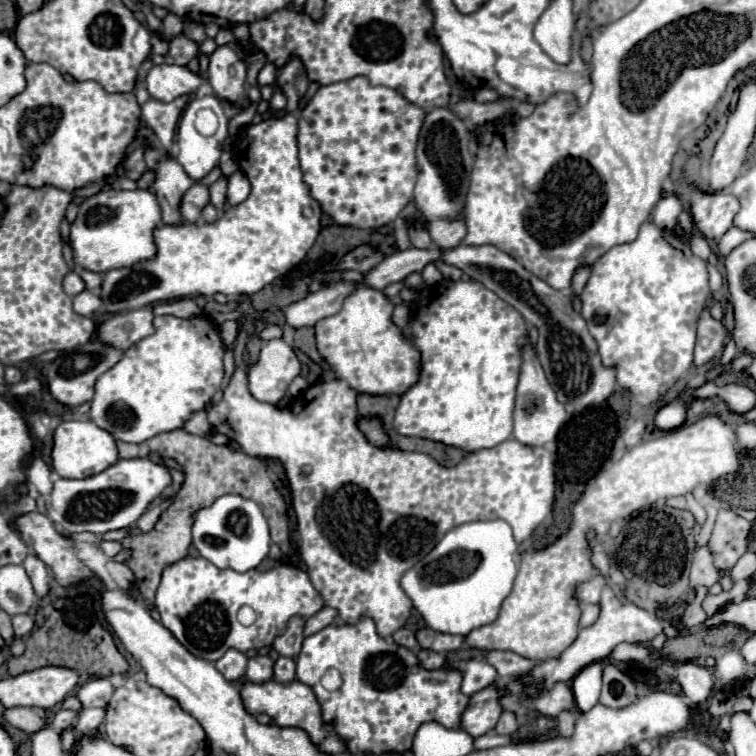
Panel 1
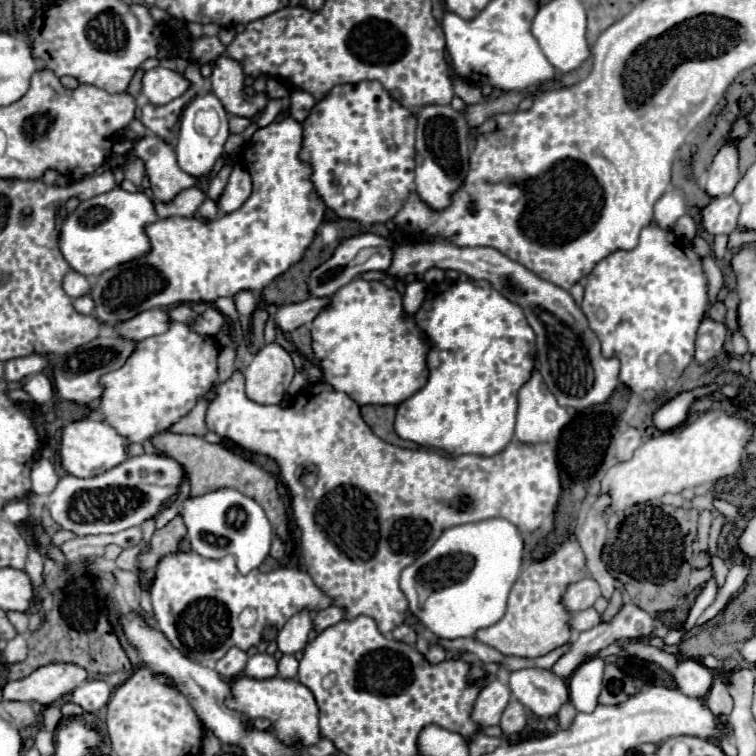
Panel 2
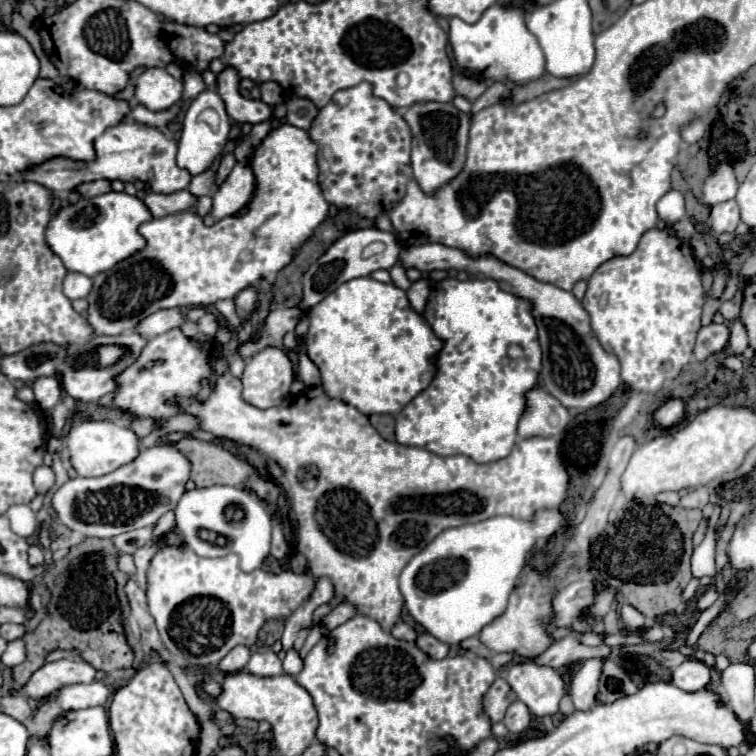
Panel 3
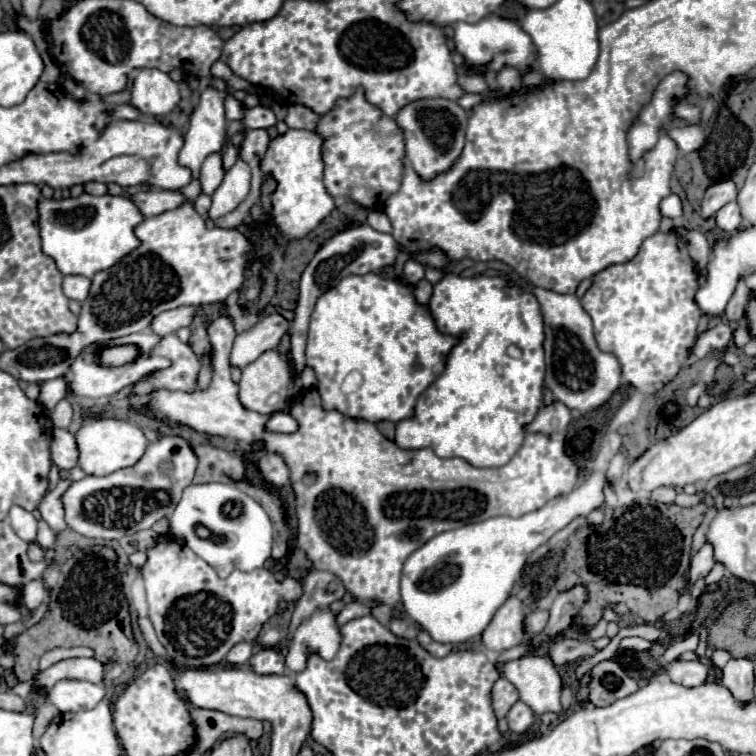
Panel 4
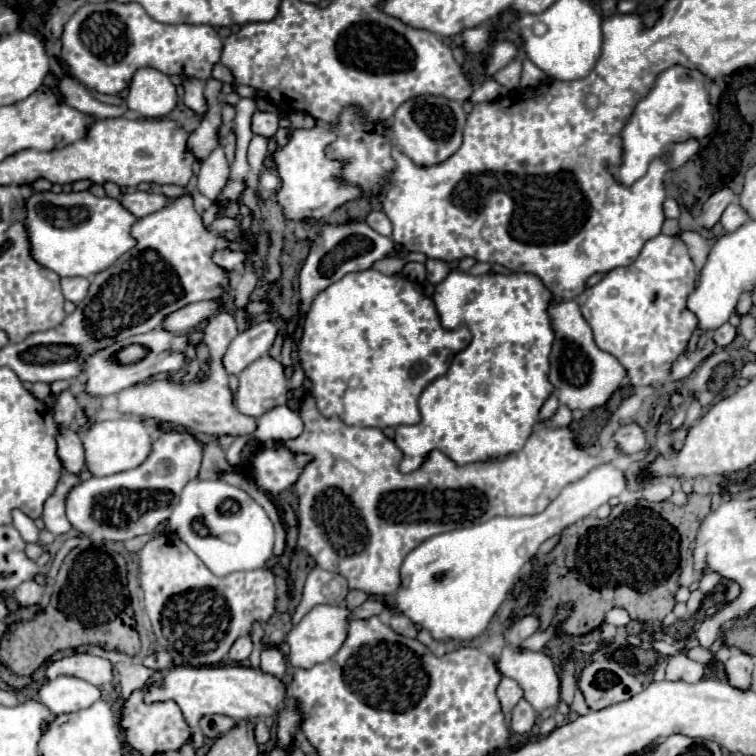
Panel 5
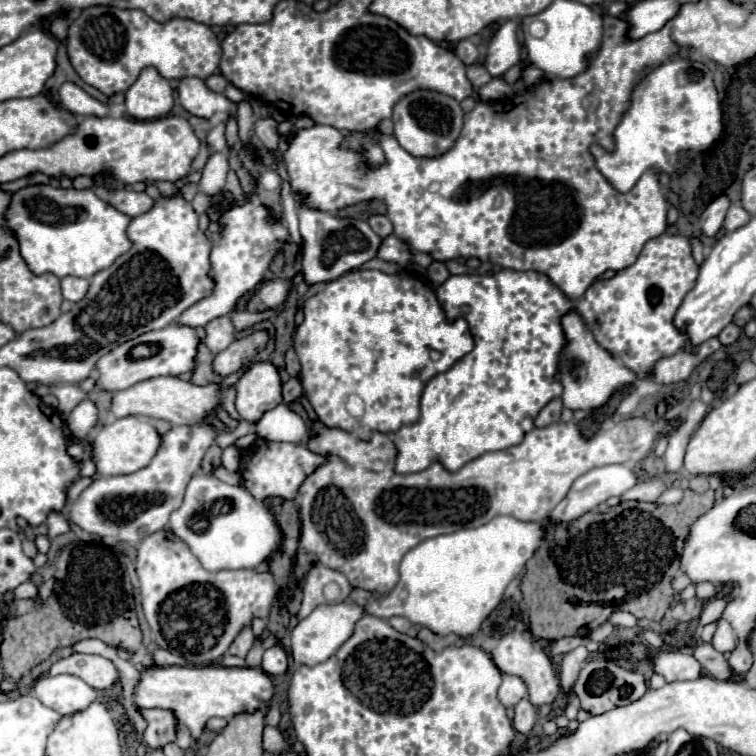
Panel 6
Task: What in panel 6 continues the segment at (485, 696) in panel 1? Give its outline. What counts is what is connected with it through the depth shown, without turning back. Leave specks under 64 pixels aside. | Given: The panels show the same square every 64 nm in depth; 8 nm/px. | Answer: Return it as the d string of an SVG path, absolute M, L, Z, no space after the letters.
M504 676L500 690L498 690L498 698L506 708L514 708L522 698L526 698L528 690L524 688L524 682L518 676Z

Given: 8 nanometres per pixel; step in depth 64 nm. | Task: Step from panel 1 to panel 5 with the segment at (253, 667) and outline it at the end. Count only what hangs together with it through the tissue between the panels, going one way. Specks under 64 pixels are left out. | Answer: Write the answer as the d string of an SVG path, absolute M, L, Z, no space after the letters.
M264 648L260 654L260 670L266 674L274 674L274 676L282 676L286 672L286 664L284 664L284 656L280 654L278 648Z

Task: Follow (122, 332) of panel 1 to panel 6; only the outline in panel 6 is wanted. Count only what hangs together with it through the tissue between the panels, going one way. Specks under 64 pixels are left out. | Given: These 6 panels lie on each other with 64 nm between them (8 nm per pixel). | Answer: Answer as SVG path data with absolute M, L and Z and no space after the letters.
M246 202L244 206L232 206L232 208L224 208L222 218L222 236L218 240L218 244L214 244L212 252L210 252L210 262L212 262L212 272L210 276L216 282L216 288L210 296L202 298L200 302L192 304L188 310L184 310L180 314L180 318L176 320L176 324L180 326L190 326L190 328L198 328L198 326L206 326L210 320L230 314L236 306L236 302L248 294L254 292L254 288L262 282L264 274L268 272L268 266L272 262L272 254L264 254L260 258L256 258L252 254L254 244L260 246L270 246L270 244L284 244L290 240L286 226L282 224L280 218L276 218L268 208L264 206L256 206L254 202Z

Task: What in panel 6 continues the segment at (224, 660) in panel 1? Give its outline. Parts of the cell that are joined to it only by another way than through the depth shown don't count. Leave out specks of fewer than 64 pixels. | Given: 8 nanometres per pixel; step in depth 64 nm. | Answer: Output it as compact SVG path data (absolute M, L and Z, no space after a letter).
M246 626L246 628L236 636L236 640L232 642L232 646L230 646L230 654L234 654L234 656L242 656L242 658L244 658L244 656L250 652L252 644L254 644L254 634L252 634L252 628Z

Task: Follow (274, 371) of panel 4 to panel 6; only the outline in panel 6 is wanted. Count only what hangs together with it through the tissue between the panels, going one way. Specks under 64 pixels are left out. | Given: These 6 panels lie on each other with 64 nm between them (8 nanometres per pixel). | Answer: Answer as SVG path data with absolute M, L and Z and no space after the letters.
M254 362L236 384L236 410L248 422L258 422L266 410L282 402L282 380L272 362Z

